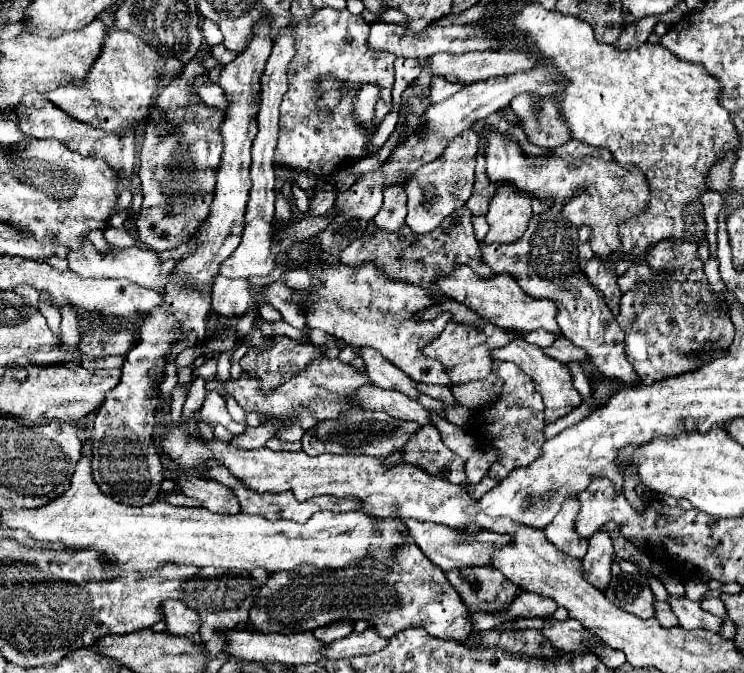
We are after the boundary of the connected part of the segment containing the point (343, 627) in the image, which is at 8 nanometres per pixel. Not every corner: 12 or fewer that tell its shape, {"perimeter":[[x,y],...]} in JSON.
{"perimeter":[[346,620],[314,630],[314,636],[328,644],[352,632]]}

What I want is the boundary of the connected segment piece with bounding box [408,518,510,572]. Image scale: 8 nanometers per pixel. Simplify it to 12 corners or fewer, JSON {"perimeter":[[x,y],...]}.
{"perimeter":[[408,520],[418,548],[444,572],[484,566],[508,536],[460,536],[446,524]]}

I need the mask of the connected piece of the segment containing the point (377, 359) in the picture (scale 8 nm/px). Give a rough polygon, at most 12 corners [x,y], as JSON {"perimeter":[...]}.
{"perimeter":[[352,346],[374,386],[418,396],[414,380],[376,348]]}

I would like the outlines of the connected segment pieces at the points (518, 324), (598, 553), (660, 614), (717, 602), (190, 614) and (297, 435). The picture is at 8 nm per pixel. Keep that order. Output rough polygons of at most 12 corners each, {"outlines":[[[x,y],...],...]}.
{"outlines":[[[468,266],[436,286],[500,328],[562,338],[556,304],[528,296],[508,274]],[[610,532],[588,538],[582,558],[584,576],[596,588],[612,578],[614,558]],[[656,602],[654,618],[664,626],[678,626],[666,602]],[[704,598],[704,610],[714,616],[726,618],[726,608],[720,598]],[[180,600],[164,604],[168,634],[200,644],[198,612]],[[300,426],[280,428],[280,440],[296,442],[302,438]]]}

